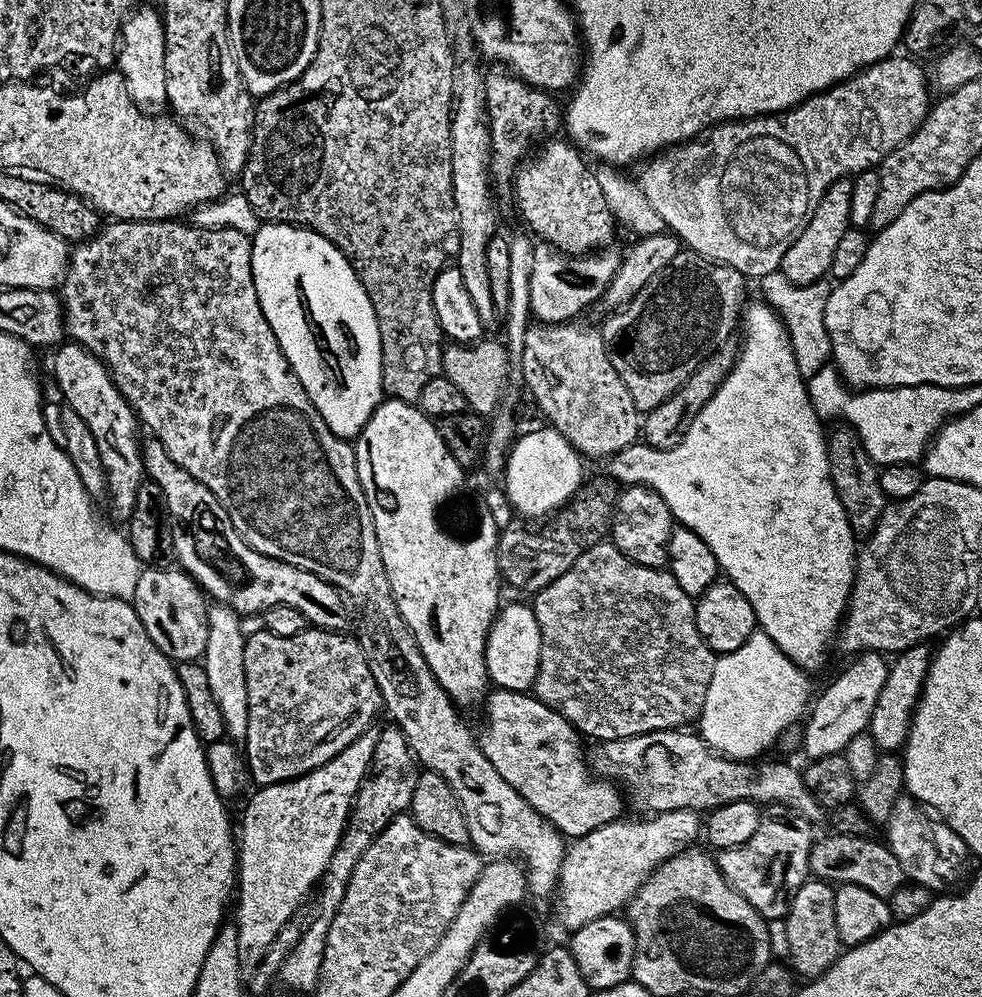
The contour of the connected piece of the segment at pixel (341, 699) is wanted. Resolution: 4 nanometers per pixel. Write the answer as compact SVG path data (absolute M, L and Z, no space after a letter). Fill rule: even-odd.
M305 627L304 631L289 636L270 634L263 630L249 635L242 650L242 666L246 672L246 698L250 698L250 726L246 726L246 738L242 742L242 752L246 757L246 772L253 785L284 783L287 780L298 779L299 776L314 770L329 762L336 754L346 749L360 734L374 724L376 715L381 715L382 701L380 691L374 682L374 674L370 674L370 666L366 662L366 654L362 650L359 639L351 640L344 632L328 632L324 628Z

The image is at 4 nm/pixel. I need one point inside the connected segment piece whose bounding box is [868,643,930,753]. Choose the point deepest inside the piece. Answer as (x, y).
(888, 727)

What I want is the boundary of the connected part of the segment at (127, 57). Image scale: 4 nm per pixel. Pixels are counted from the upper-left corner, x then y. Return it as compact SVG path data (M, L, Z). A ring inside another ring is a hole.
M137 7L125 20L118 37L120 65L128 97L145 116L159 116L168 108L166 94L166 66L164 65L164 21L161 13L152 8Z

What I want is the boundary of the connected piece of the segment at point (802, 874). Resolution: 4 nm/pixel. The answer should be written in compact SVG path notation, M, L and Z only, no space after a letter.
M781 804L767 805L763 809L762 816L758 830L754 830L750 842L742 842L742 846L737 848L723 849L719 853L718 863L720 873L727 878L734 890L738 890L738 894L742 894L742 898L746 898L746 902L750 902L750 906L754 906L754 910L758 910L760 915L769 922L775 922L775 920L780 922L788 915L794 894L798 894L804 881L809 879L808 859L814 843L814 835L812 836L814 824L813 821L807 820L806 817L800 816Z

